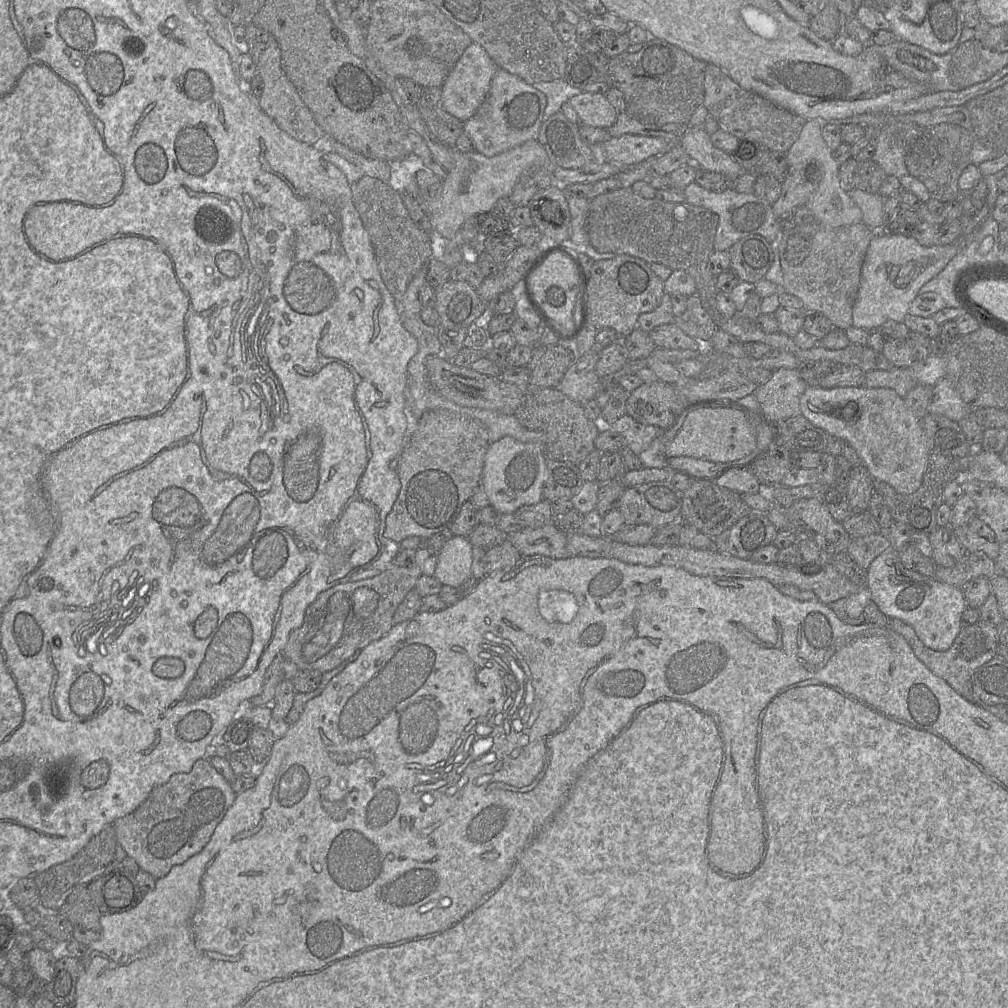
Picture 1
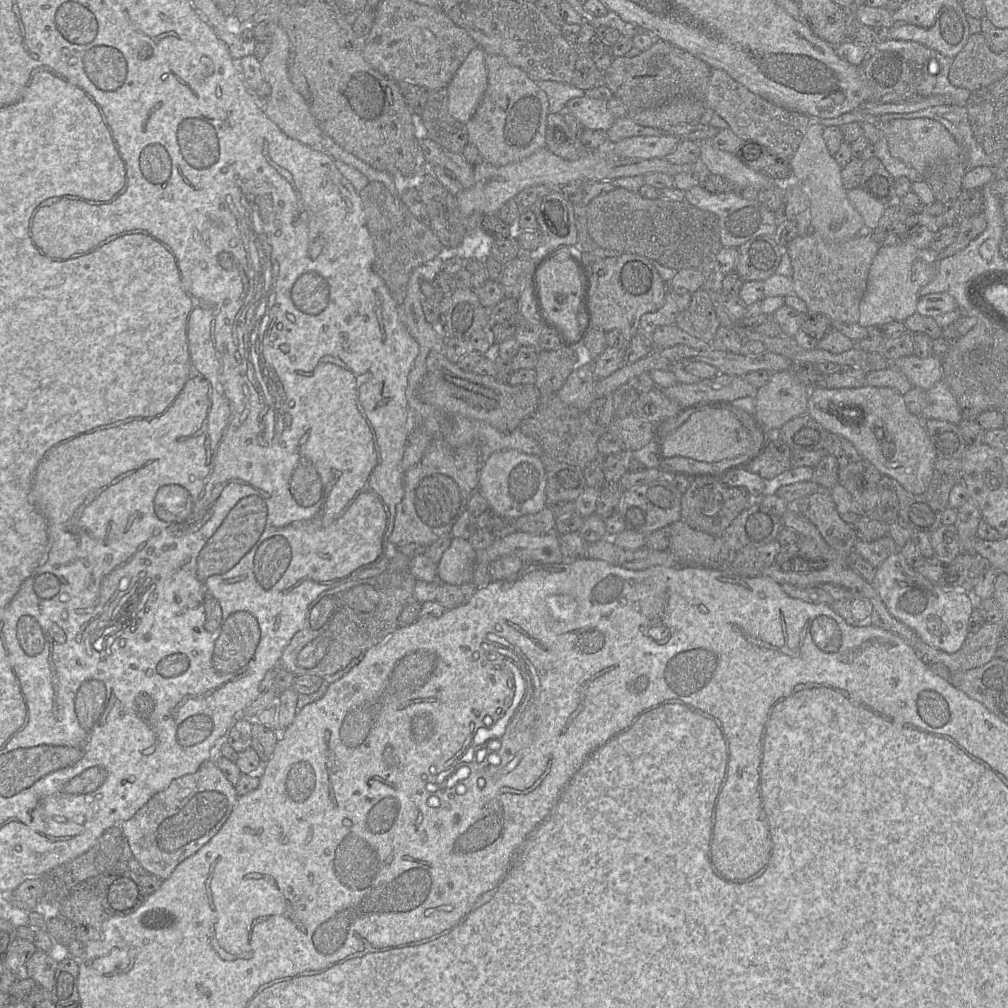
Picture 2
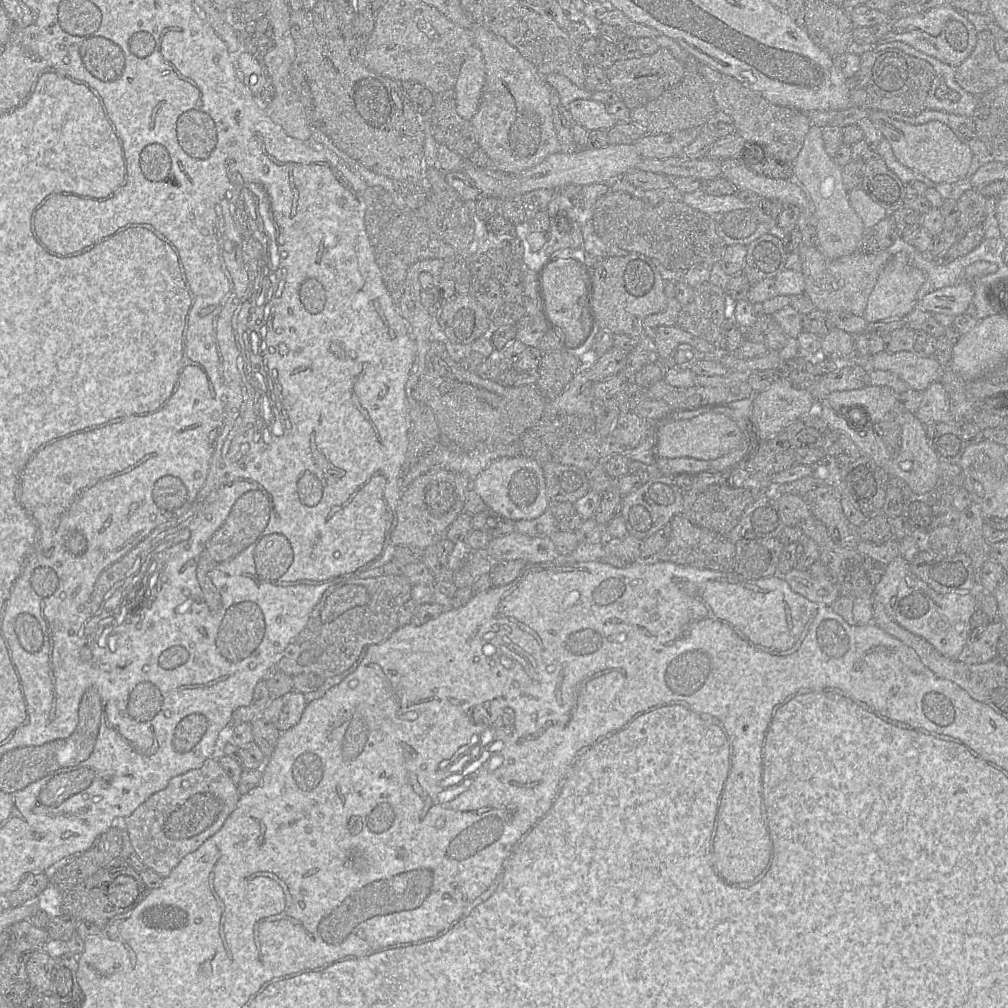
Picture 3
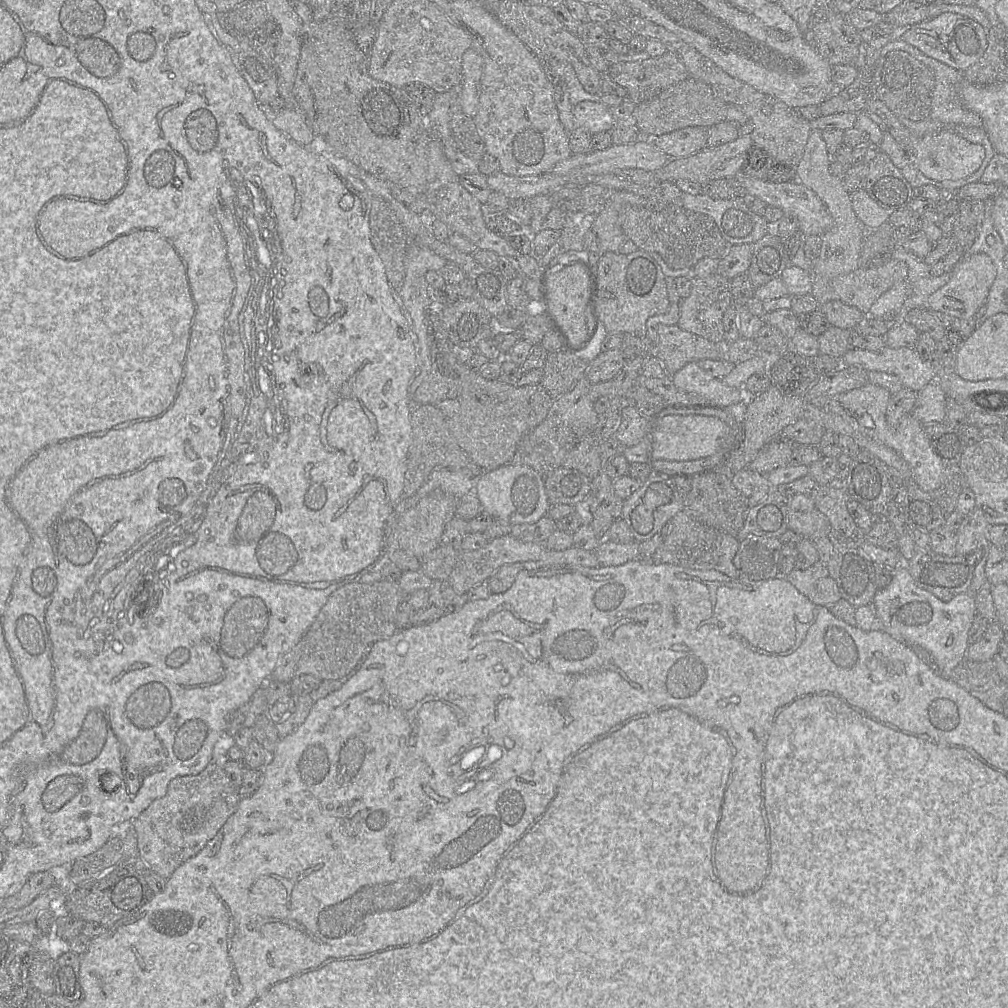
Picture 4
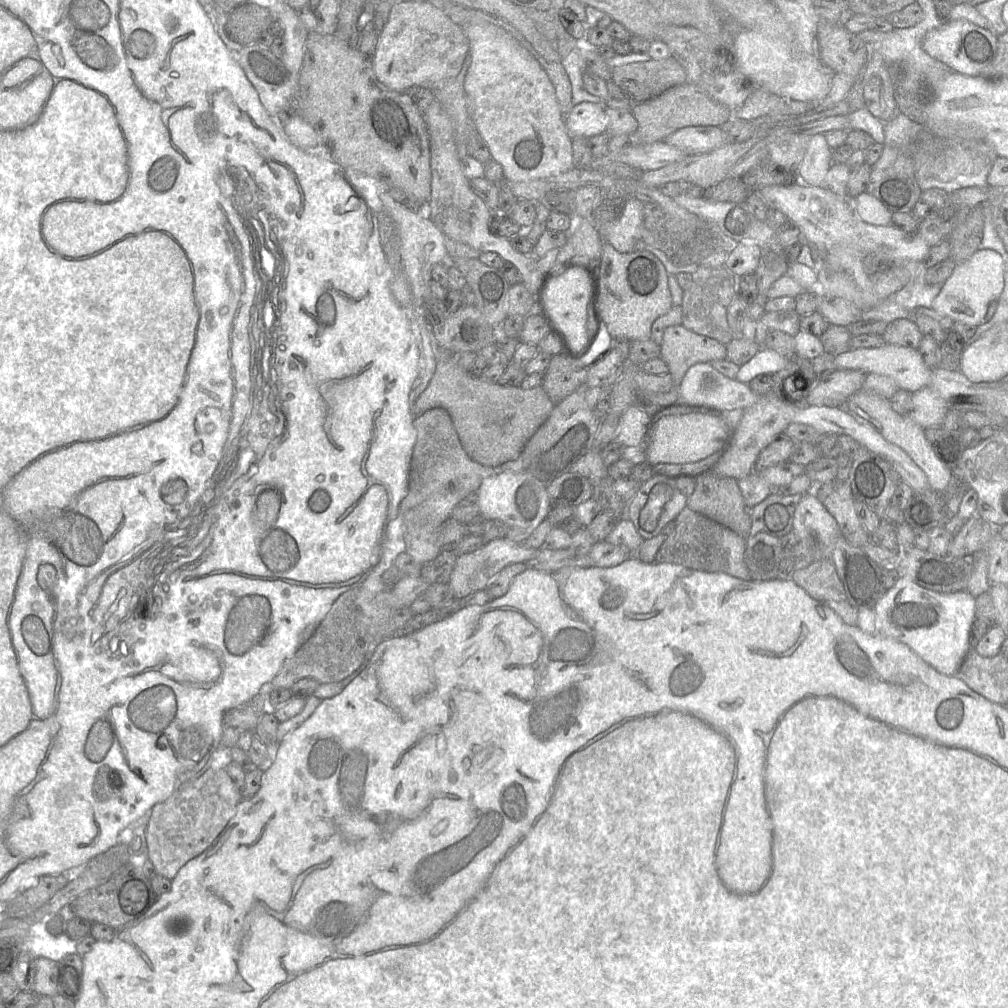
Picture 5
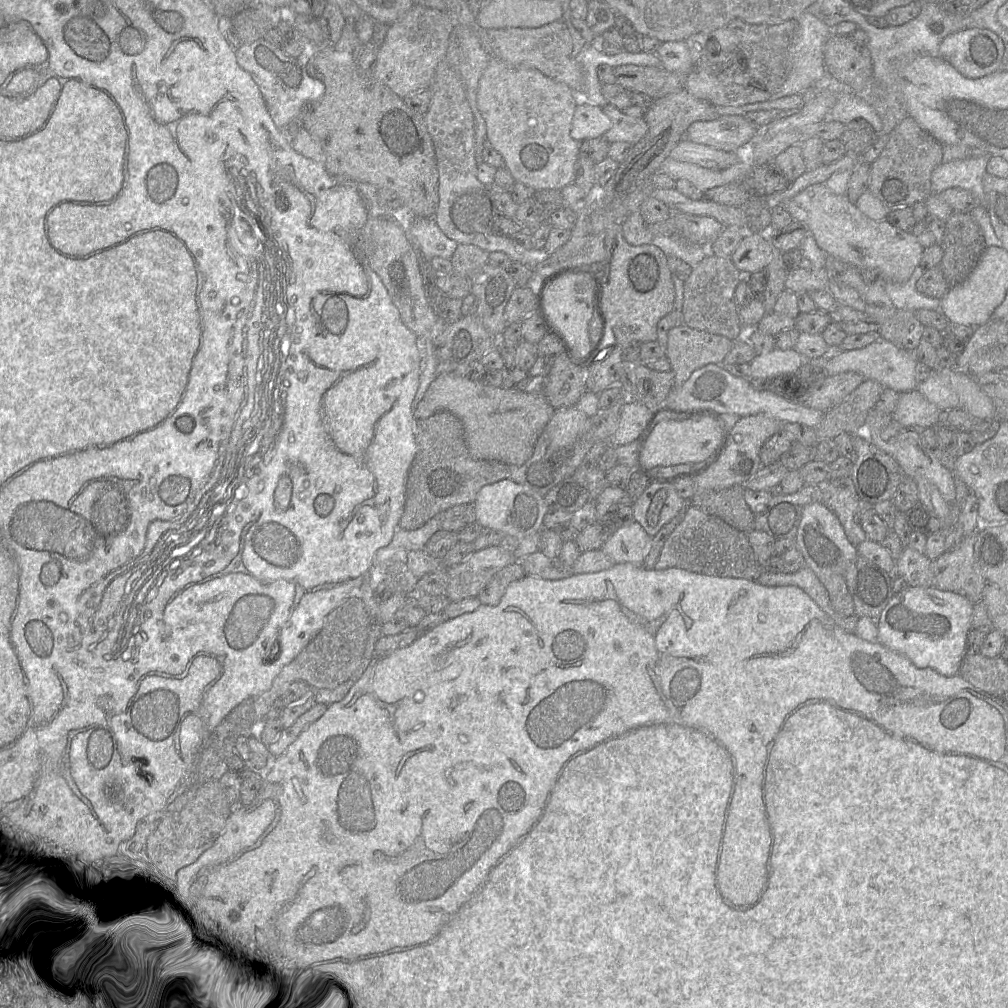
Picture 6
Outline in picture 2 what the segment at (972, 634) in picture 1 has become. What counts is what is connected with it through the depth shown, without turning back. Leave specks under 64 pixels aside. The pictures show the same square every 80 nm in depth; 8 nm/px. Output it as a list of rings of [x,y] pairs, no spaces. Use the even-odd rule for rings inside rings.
[[[985,623],[976,633],[969,634],[962,647],[954,653],[946,653],[929,646],[917,635],[914,650],[925,663],[944,665],[950,672],[964,672],[985,665],[996,657],[1001,623]]]

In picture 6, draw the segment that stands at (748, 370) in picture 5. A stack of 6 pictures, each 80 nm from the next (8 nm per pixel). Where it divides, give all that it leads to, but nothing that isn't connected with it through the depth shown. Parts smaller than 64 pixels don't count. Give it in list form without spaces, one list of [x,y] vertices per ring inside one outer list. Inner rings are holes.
[[[795,349],[772,351],[756,355],[750,362],[750,378],[774,378],[799,368],[806,359]]]

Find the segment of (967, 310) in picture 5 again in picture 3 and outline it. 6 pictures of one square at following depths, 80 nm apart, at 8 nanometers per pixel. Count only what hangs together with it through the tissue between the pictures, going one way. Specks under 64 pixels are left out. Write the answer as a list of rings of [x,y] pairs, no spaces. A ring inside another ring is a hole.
[[[976,261],[966,267],[963,277],[956,284],[926,294],[919,302],[919,307],[932,314],[955,317],[964,314],[976,293],[976,281],[996,271],[996,264]]]

